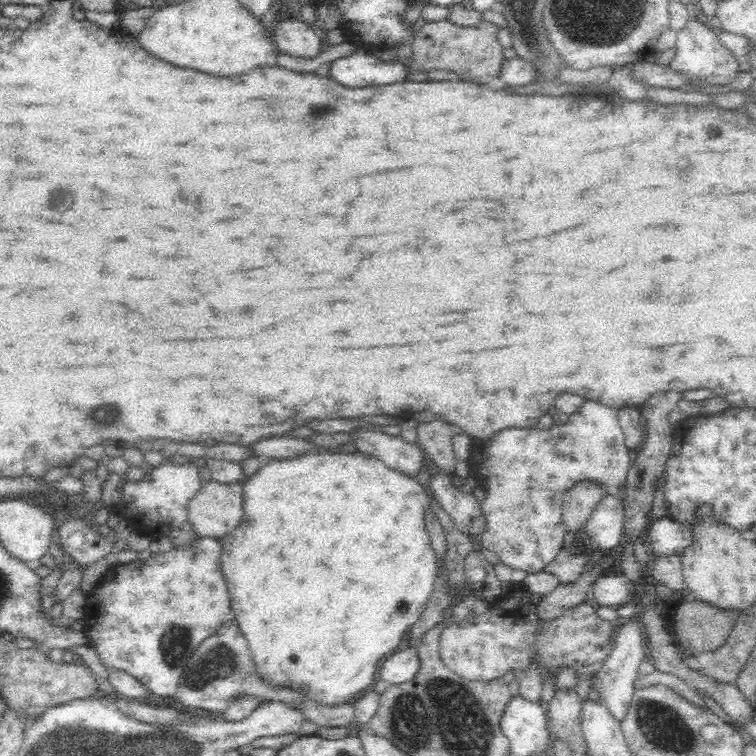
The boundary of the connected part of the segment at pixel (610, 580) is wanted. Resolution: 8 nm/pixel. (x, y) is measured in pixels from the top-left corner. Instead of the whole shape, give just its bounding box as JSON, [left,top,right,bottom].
[591,575,632,608]

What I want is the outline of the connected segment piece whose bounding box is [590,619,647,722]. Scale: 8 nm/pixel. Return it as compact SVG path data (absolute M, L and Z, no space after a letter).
M631 620L618 628L615 636L614 652L606 660L602 672L595 677L590 684L590 689L598 692L599 702L608 709L612 719L622 722L627 715L632 700L632 690L634 683L640 677L639 667L647 655L645 651L644 634L641 633L640 623Z

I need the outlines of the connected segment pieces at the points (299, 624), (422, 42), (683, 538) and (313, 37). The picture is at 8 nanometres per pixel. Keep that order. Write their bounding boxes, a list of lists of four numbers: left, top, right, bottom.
[[218,451,437,718],[410,17,504,83],[647,516,697,557],[274,17,326,58]]

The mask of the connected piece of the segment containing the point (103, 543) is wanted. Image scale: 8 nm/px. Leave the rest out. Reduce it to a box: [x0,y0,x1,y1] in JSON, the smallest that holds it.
[58,514,116,566]

